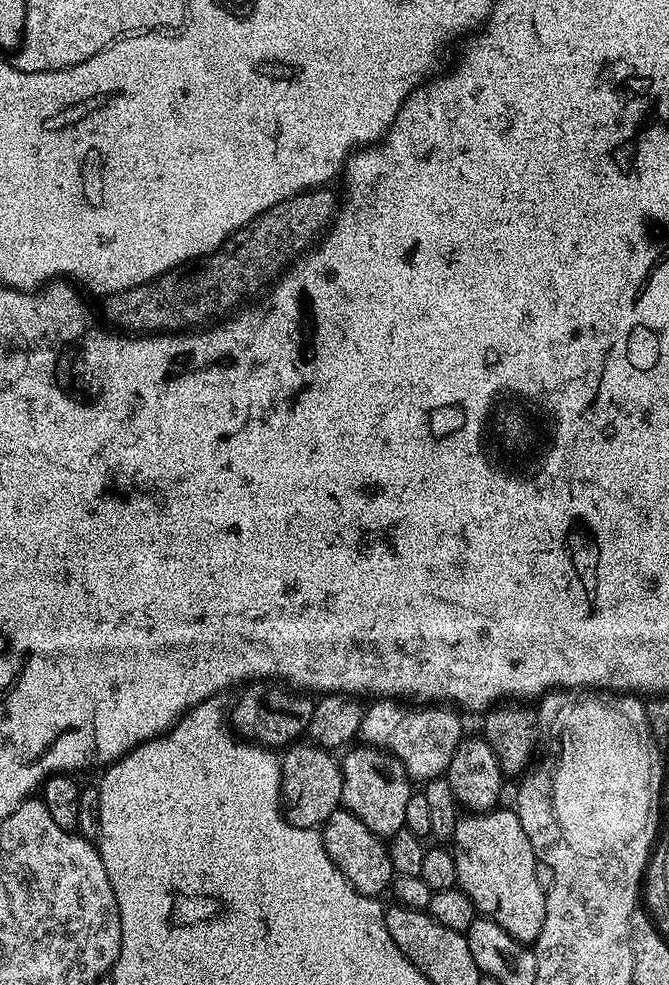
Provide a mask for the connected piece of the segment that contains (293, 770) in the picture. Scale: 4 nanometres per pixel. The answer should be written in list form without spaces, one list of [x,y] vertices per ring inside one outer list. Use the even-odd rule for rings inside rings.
[[[311,742],[293,743],[284,754],[280,760],[282,811],[294,826],[319,829],[342,804],[340,760],[332,757],[329,749]]]

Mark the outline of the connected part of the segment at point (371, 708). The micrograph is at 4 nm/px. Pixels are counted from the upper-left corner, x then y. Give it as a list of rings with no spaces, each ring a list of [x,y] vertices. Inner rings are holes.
[[[396,698],[373,700],[376,701],[365,707],[359,739],[365,745],[383,748],[385,752],[398,758],[398,762],[402,762],[402,766],[408,771],[409,780],[413,782],[427,782],[443,777],[454,758],[454,750],[458,750],[461,740],[466,736],[464,724],[460,721],[461,713],[455,707],[440,702],[413,706]]]

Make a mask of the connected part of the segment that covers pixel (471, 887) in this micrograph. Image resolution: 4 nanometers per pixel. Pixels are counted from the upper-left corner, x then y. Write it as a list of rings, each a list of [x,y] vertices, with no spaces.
[[[500,806],[495,810],[461,815],[460,821],[454,826],[450,847],[454,866],[458,866],[457,885],[472,899],[477,913],[498,922],[506,934],[518,938],[523,944],[531,945],[535,942],[546,918],[546,894],[537,885],[537,876],[534,875],[536,855],[515,811],[508,809],[507,812],[504,806]]]

